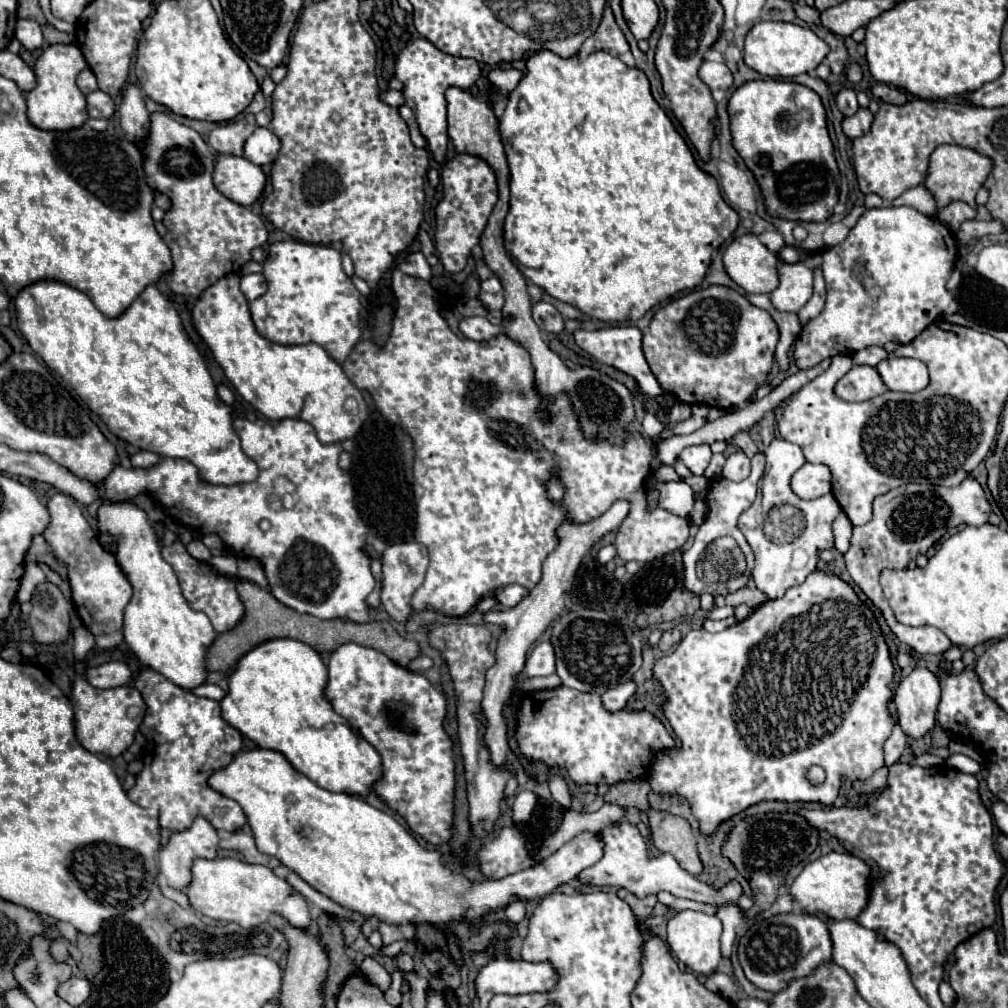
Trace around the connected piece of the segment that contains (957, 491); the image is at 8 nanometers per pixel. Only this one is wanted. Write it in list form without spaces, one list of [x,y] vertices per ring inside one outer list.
[[[967,476],[959,486],[945,488],[945,486],[933,486],[933,484],[905,484],[901,488],[895,488],[883,496],[877,496],[873,500],[873,518],[853,528],[851,548],[845,554],[847,570],[855,584],[867,594],[867,598],[883,612],[889,628],[893,634],[907,646],[911,646],[919,654],[943,654],[951,640],[933,626],[921,626],[911,628],[903,626],[895,620],[891,606],[887,604],[887,598],[883,596],[879,576],[885,568],[897,568],[903,570],[909,566],[911,560],[915,560],[917,554],[925,554],[947,530],[957,528],[959,524],[971,524],[971,526],[983,526],[991,514],[991,506],[985,498],[983,488],[979,482],[971,476]]]

